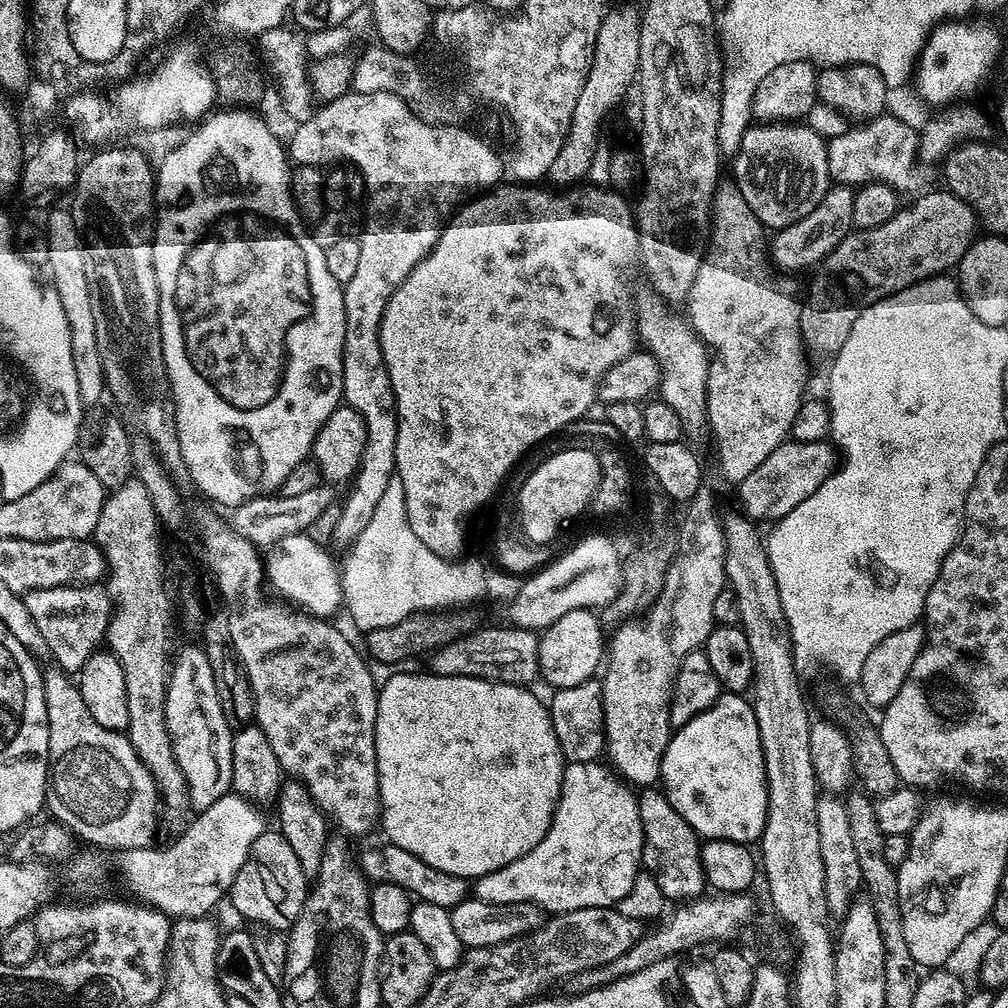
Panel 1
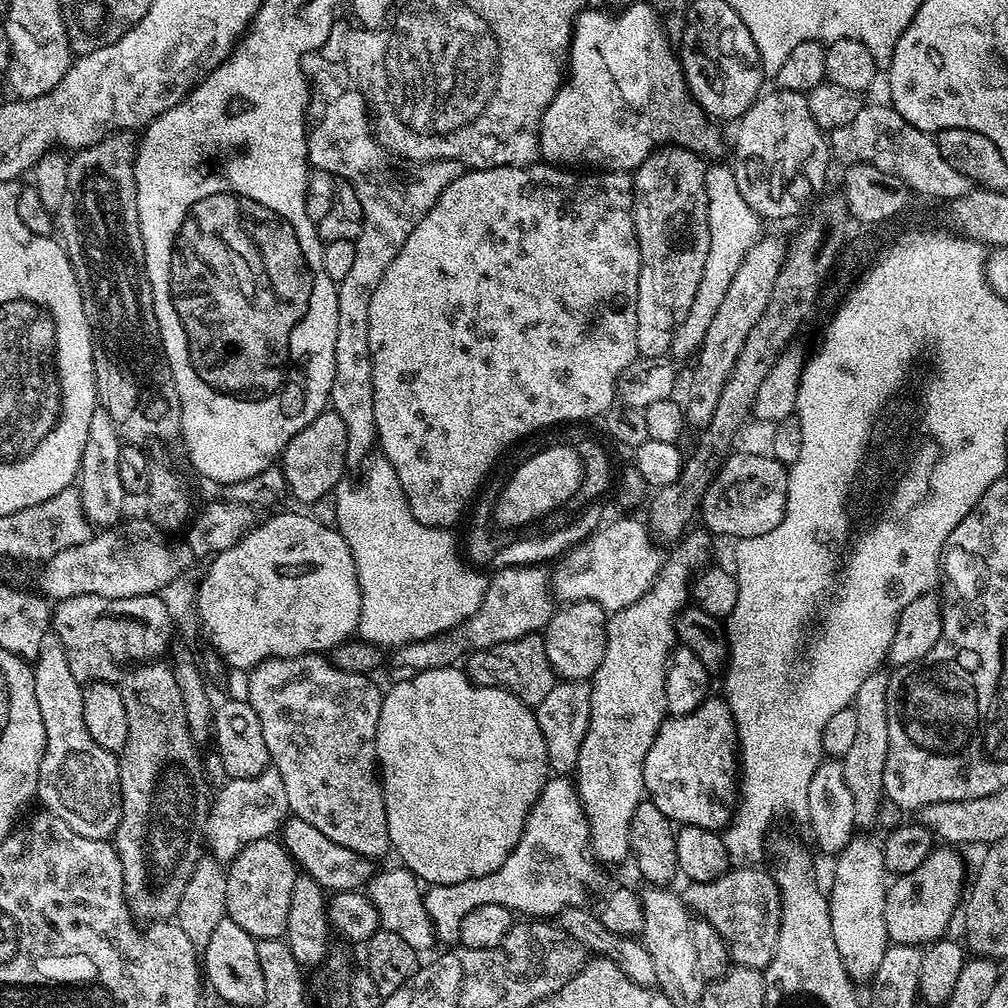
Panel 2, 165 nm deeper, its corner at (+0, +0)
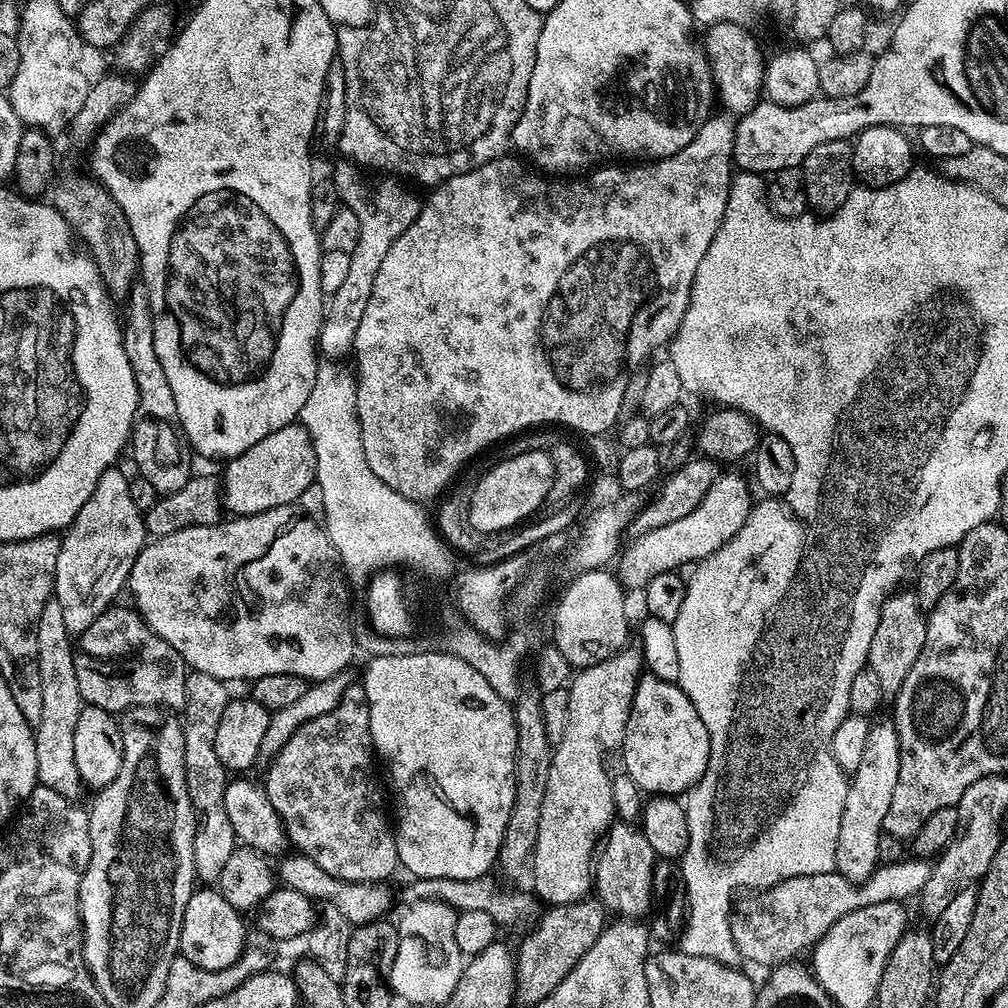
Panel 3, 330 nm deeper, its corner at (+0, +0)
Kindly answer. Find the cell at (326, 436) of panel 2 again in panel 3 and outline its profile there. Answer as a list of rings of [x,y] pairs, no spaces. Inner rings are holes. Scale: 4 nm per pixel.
[[[293,422],[266,434],[262,442],[254,442],[250,450],[231,457],[222,475],[222,504],[233,517],[253,516],[274,510],[283,504],[295,505],[302,490],[316,479],[316,459],[310,434],[304,425]]]

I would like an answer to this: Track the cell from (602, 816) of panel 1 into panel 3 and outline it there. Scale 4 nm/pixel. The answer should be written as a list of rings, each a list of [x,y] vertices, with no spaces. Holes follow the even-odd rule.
[[[418,900],[407,907],[398,919],[398,954],[394,954],[394,966],[388,975],[388,983],[393,993],[408,1004],[447,1005],[462,978],[465,965],[458,942],[454,942],[458,913],[449,904],[437,900]]]

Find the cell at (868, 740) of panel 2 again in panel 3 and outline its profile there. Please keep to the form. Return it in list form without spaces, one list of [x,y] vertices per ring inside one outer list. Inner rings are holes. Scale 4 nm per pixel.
[[[906,588],[891,593],[880,607],[878,625],[870,640],[867,667],[874,672],[883,693],[894,694],[901,688],[901,682],[910,672],[910,666],[917,661],[926,642],[927,619],[923,614],[915,591]]]

